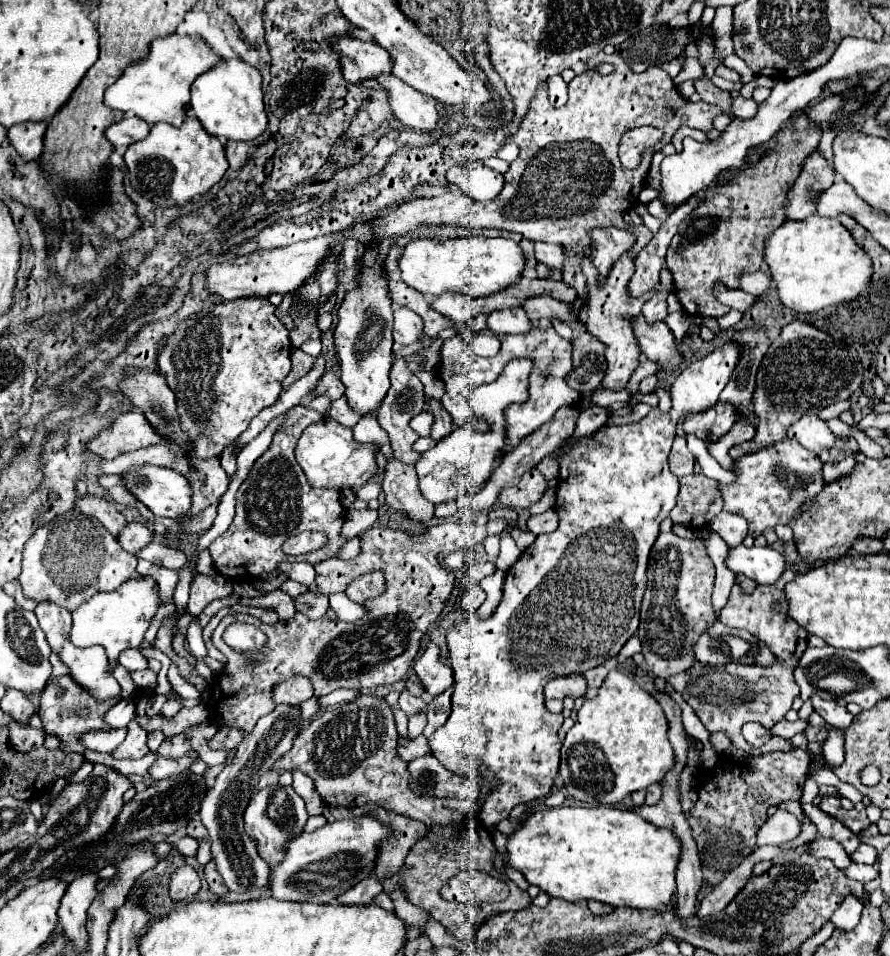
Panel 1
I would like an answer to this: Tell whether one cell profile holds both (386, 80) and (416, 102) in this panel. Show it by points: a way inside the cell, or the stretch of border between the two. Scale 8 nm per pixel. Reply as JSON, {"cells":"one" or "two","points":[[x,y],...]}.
{"cells":"one","points":[[399,95]]}

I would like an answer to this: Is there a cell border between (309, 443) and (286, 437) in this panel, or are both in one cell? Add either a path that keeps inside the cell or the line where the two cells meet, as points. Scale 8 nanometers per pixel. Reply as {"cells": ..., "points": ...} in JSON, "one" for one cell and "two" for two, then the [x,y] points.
{"cells":"two","points":[[323,416],[319,423],[310,425],[302,433],[295,448],[295,456],[306,474],[308,483],[312,487],[338,488],[341,490]]}

